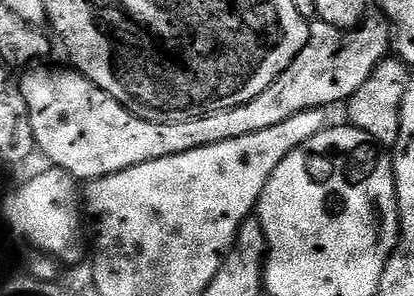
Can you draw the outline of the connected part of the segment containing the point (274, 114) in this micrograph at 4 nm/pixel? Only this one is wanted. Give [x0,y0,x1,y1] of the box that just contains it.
[18,21,390,181]

